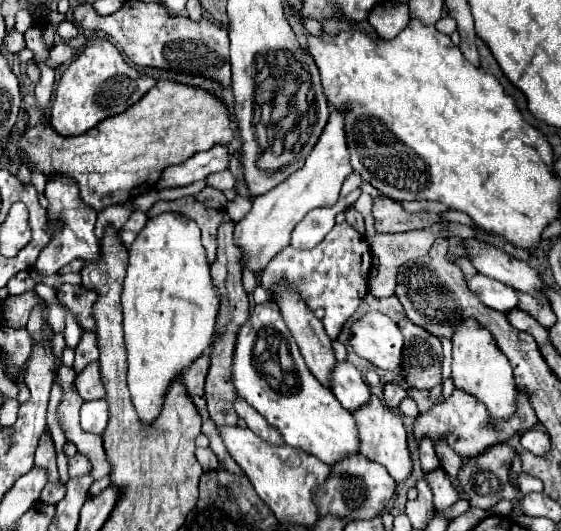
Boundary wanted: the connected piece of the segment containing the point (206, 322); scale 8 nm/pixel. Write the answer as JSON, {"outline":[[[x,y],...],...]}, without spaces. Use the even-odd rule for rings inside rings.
{"outline":[[[183,214],[149,218],[129,248],[127,278],[123,284],[123,328],[129,354],[127,384],[133,406],[143,424],[157,420],[171,382],[191,366],[213,342],[219,310],[211,284],[199,226]]]}

